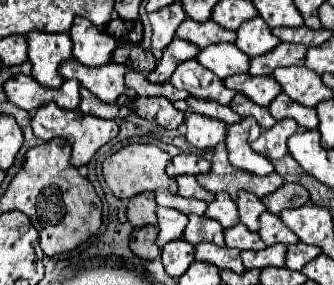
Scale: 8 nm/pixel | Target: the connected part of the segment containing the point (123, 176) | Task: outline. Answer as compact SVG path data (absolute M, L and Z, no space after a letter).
M130 144L130 146L124 146L122 150L118 150L116 154L108 156L102 162L102 174L104 174L106 184L114 192L114 196L122 198L122 200L128 200L128 198L132 198L140 192L146 192L146 190L156 192L156 190L162 190L162 188L176 194L176 182L172 178L168 178L168 174L166 174L168 160L170 160L170 156L164 150L160 150L158 146Z

